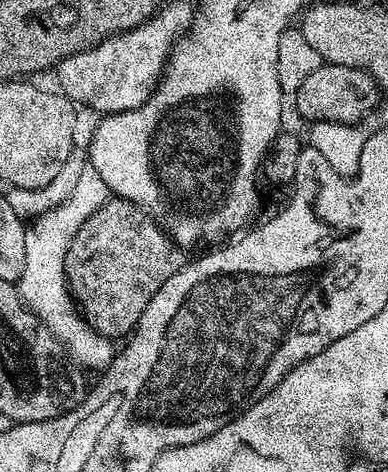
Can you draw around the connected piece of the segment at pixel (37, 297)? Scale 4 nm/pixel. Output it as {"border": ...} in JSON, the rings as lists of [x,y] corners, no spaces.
{"border":[[[87,168],[80,176],[73,192],[59,206],[44,212],[30,223],[25,236],[25,264],[22,281],[31,286],[23,286],[21,293],[28,309],[37,315],[49,328],[49,332],[66,350],[68,358],[84,371],[102,372],[115,357],[117,350],[112,339],[98,334],[90,324],[83,319],[79,307],[67,289],[67,274],[65,273],[65,256],[69,252],[69,244],[73,244],[73,236],[81,228],[81,224],[101,208],[109,197],[105,180],[99,178],[98,172]]]}

